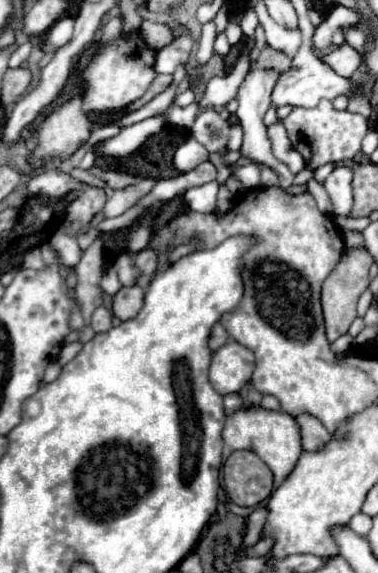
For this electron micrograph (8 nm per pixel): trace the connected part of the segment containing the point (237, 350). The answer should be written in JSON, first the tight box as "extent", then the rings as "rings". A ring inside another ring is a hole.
{"extent":[210,341,254,395],"rings":[[[228,341],[212,355],[210,363],[210,383],[220,395],[238,393],[252,377],[254,371],[254,355],[248,347]]]}

